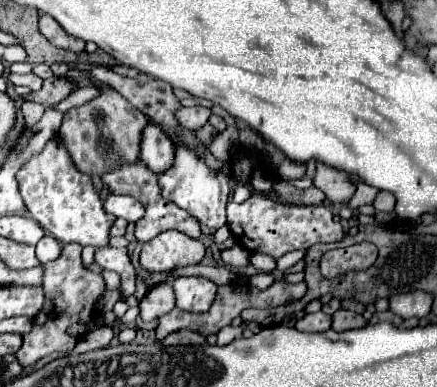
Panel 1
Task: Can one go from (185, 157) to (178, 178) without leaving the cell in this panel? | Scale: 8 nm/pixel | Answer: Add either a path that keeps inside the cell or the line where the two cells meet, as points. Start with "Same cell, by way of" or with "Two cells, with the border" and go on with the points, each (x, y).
Same cell, by way of (184, 168)

